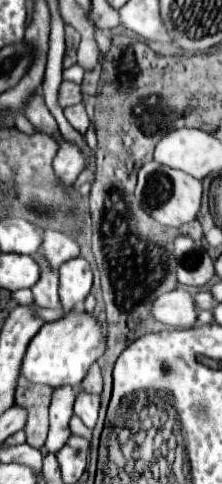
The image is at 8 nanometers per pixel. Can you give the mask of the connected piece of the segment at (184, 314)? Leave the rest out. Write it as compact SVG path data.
M178 287L178 289L170 291L170 293L160 295L154 301L152 313L164 325L180 327L180 329L194 327L196 319L198 319L194 295L190 295L184 287Z

